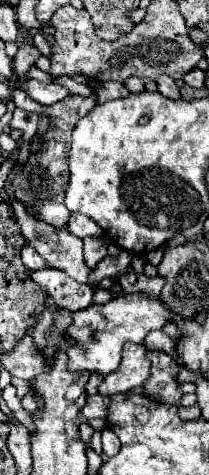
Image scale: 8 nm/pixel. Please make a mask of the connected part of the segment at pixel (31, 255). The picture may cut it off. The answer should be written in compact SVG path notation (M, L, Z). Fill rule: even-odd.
M25 245L25 247L21 249L21 261L23 261L31 271L47 267L45 261L43 261L43 257L41 257L33 247L29 247L29 245Z

